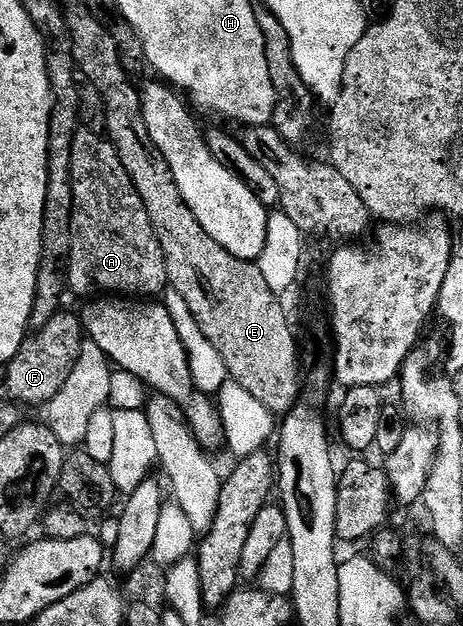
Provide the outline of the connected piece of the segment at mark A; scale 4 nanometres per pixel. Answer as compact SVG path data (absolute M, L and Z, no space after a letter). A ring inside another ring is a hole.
M85 126L78 127L75 138L71 142L71 194L73 195L73 209L71 210L71 246L69 247L65 265L65 279L68 291L72 295L74 292L77 296L85 296L84 298L93 298L98 294L116 294L121 298L160 297L166 291L169 283L167 266L163 258L163 246L159 246L159 238L151 226L151 218L147 218L147 206L143 206L143 198L139 198L139 190L135 190L127 170L123 170L123 162L119 162L119 154L115 150L115 146L109 140L108 135L98 132L92 132L91 129L85 128Z

